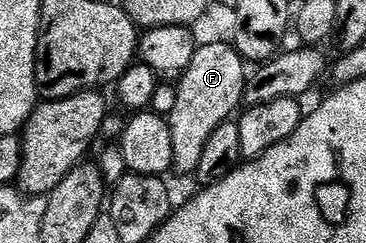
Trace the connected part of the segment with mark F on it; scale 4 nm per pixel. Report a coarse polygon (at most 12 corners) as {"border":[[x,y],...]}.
{"border":[[197,48],[167,116],[175,172],[196,173],[242,105],[245,61]]}

